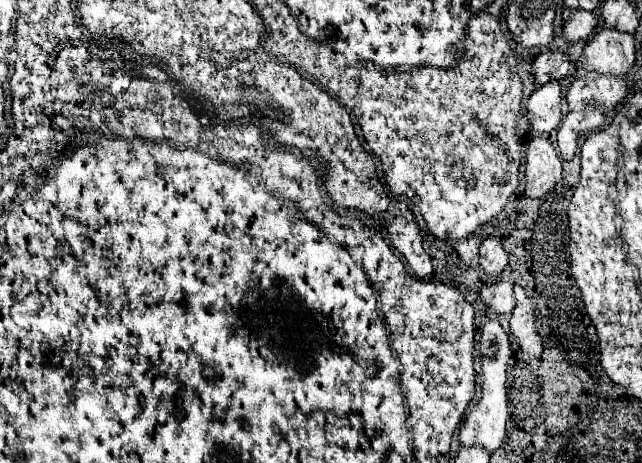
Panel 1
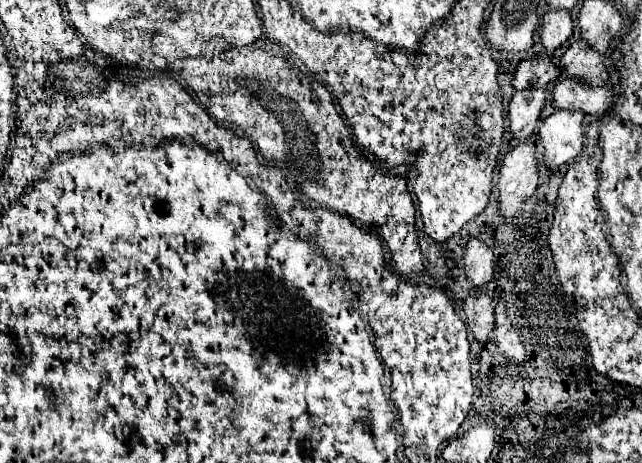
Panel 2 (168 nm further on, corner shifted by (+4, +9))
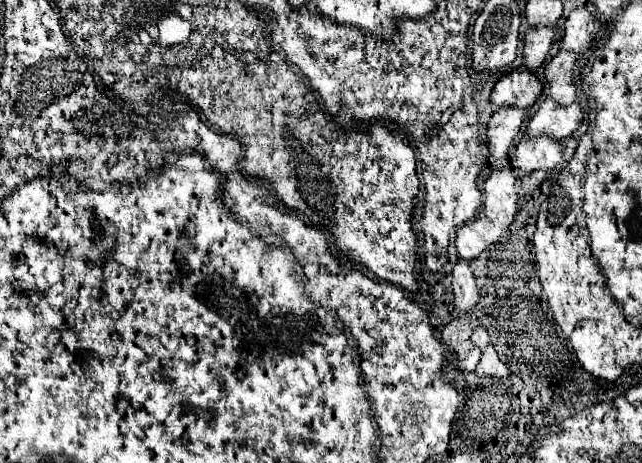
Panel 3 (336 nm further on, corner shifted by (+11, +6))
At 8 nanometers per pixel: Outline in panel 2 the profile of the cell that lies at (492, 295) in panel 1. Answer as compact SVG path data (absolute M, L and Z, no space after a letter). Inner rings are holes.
M486 292L470 294L464 300L462 310L466 314L466 320L468 320L470 328L472 328L474 338L480 344L484 344L490 338L488 334L494 328L494 308L496 308L494 306L494 298L490 294L486 294Z

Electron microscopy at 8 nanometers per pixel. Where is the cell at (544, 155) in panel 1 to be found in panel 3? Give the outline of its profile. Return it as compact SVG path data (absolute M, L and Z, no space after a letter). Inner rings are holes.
M495 169L485 185L483 185L483 195L485 195L485 201L483 201L483 215L479 211L479 215L465 223L463 227L457 229L457 237L455 237L455 247L457 247L457 253L459 257L471 261L475 257L479 257L489 245L493 245L497 241L497 237L503 233L503 229L513 221L515 217L515 211L517 211L517 193L515 193L515 175L511 173L511 169Z

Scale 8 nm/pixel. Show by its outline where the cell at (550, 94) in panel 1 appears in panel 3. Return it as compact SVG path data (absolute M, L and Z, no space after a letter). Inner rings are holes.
M511 107L497 109L491 115L487 123L487 147L497 161L507 159L509 147L513 143L513 137L519 133L523 117L525 117L523 109L511 109Z

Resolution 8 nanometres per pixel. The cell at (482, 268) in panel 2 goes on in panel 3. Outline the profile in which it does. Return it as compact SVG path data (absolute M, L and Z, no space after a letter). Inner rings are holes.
M459 259L451 277L453 277L453 305L459 313L469 313L479 301L475 277L469 263L465 259Z

